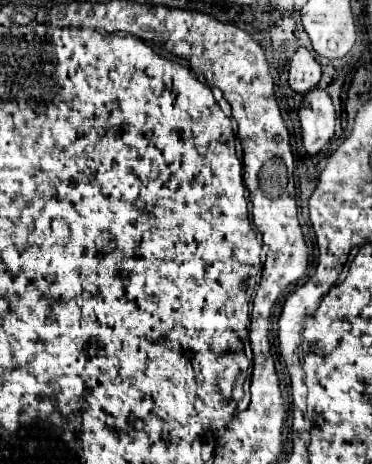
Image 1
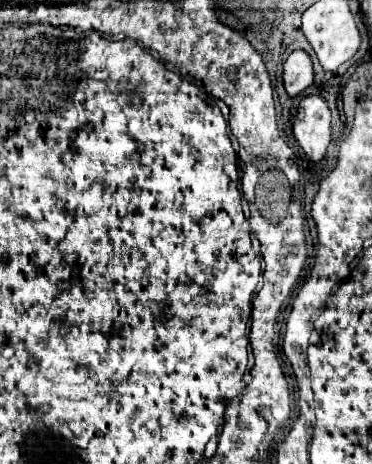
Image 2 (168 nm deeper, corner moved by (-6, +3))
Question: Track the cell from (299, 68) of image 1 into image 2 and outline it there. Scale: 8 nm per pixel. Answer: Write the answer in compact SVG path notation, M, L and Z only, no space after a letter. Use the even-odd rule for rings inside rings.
M295 50L283 64L283 86L291 98L313 84L313 64L307 52Z

